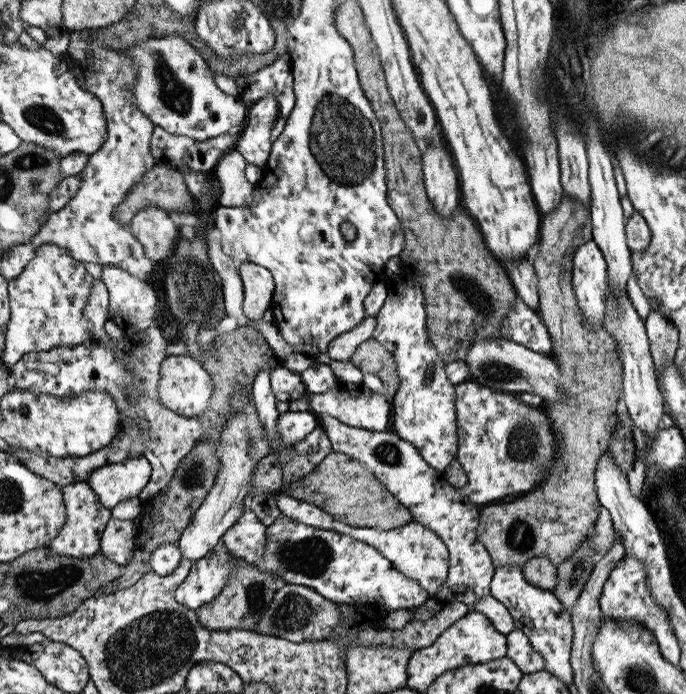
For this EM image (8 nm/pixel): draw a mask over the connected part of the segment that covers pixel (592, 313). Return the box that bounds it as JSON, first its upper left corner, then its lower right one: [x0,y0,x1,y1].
[573,240,609,326]

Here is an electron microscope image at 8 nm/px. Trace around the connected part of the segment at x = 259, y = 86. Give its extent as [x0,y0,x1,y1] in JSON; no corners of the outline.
[233,54,295,118]

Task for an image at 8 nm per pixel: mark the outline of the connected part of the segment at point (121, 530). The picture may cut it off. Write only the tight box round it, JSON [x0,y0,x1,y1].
[101,518,137,568]

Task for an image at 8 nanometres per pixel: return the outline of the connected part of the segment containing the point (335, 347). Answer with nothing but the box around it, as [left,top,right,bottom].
[329,318,377,362]

